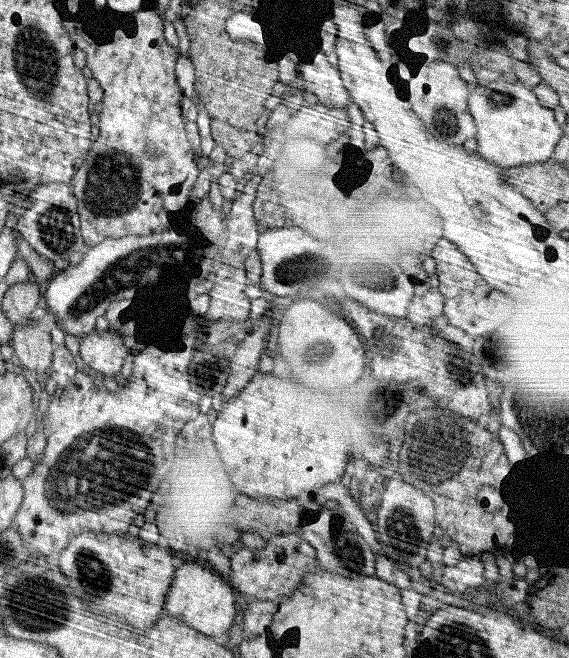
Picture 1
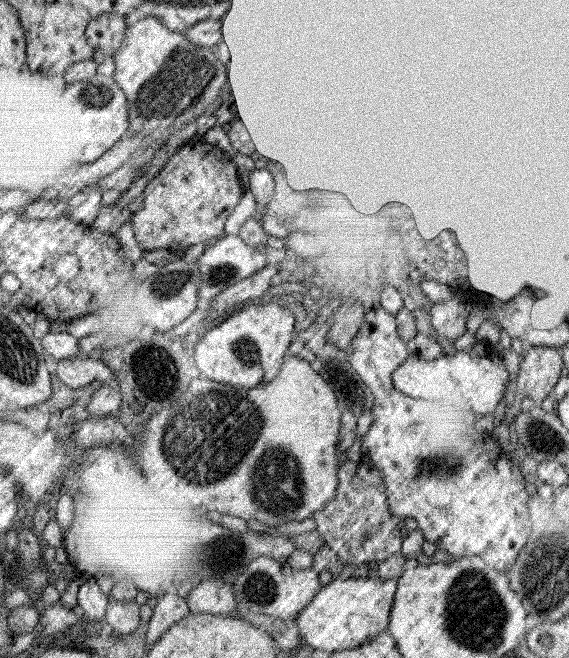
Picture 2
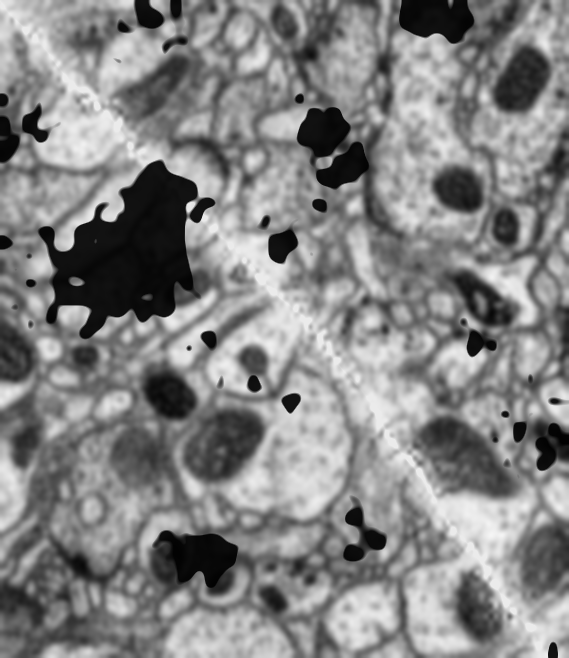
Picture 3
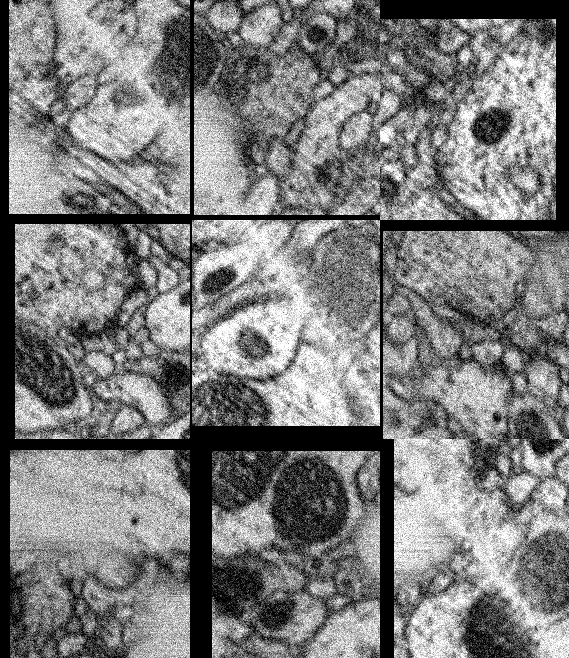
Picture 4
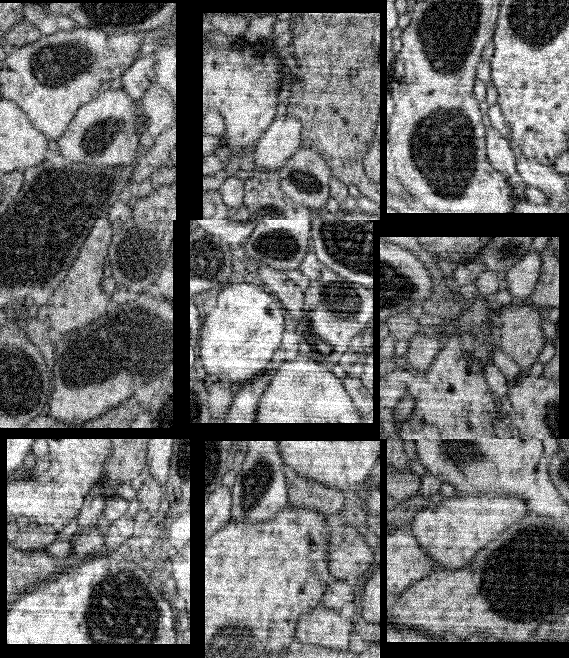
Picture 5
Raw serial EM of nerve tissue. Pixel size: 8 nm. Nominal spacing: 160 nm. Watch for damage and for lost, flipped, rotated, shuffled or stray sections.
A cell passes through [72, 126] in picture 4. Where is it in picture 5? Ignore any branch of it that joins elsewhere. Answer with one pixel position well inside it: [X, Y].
[0, 138]

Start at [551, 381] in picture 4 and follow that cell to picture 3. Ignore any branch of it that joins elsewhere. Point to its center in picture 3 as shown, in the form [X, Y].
[533, 349]

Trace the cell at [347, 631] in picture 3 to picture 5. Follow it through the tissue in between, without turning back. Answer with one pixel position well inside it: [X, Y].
[396, 561]

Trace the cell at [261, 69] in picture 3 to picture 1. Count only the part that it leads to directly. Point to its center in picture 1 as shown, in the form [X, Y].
[323, 80]

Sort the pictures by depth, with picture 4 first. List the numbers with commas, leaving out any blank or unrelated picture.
4, 2, 3, 1, 5

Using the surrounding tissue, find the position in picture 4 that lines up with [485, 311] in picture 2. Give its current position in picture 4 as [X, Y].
[482, 314]

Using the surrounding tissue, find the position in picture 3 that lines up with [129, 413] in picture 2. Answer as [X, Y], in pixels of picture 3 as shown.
[135, 421]

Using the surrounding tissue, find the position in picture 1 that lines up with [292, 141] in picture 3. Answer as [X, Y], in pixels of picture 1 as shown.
[270, 149]

